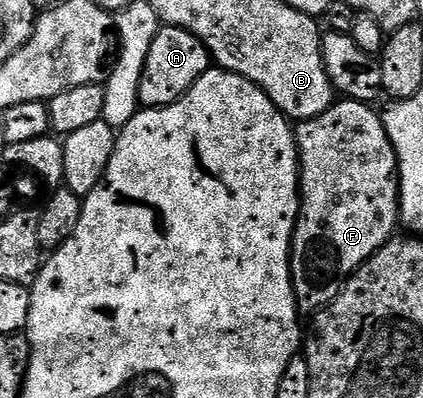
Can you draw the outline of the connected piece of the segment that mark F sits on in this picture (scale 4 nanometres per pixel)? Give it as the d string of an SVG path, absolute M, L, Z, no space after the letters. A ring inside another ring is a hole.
M336 99L325 114L302 121L295 128L299 145L299 221L291 240L291 281L300 313L314 314L331 304L353 273L381 246L391 241L400 227L399 159L383 125L383 117L370 104Z

